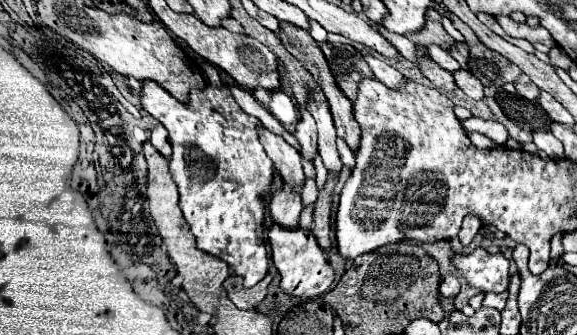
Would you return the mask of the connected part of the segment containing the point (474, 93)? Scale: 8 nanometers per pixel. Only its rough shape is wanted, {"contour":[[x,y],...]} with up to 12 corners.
{"contour":[[453,72],[455,84],[473,100],[483,98],[483,84],[471,72]]}

